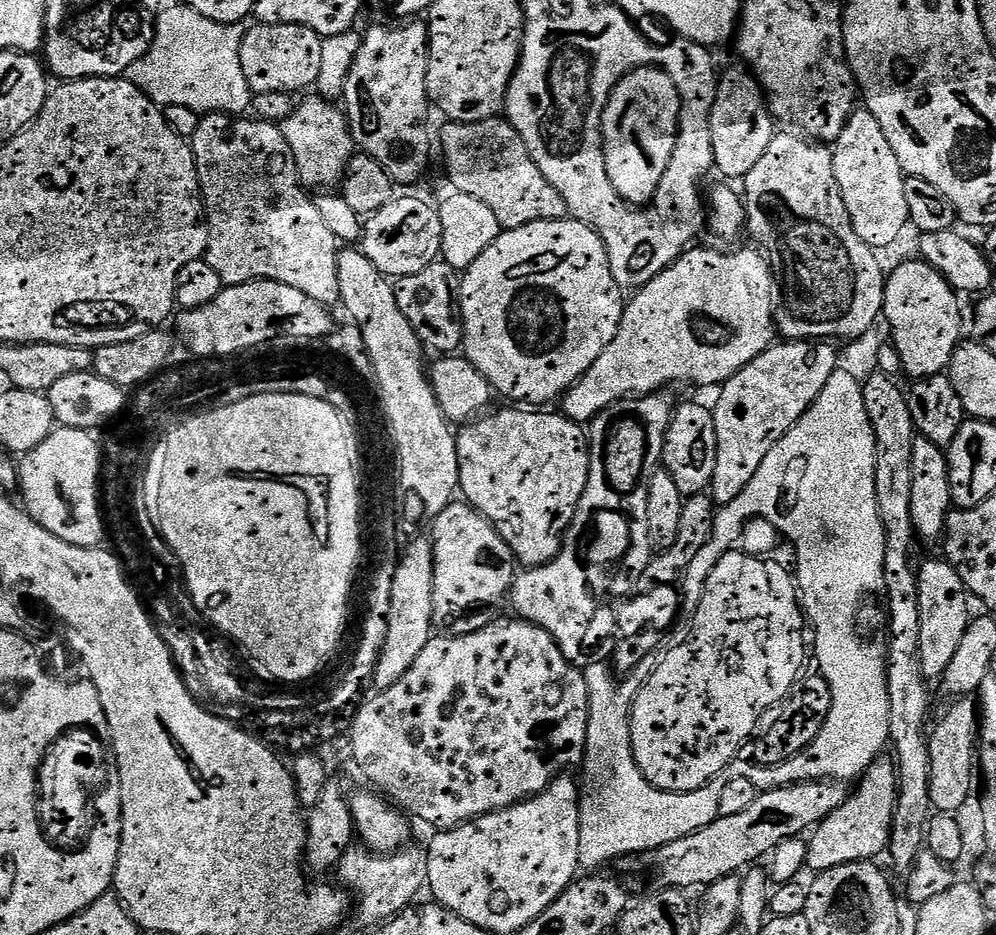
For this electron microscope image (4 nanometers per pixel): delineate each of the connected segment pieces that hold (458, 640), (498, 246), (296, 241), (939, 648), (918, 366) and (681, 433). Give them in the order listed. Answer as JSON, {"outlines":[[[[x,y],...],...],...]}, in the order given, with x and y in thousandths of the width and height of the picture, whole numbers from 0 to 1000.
{"outlines":[[[[496,661],[479,676],[455,680],[438,678],[424,691],[424,697],[416,704],[416,710],[394,734],[381,737],[369,750],[362,752],[357,766],[347,784],[349,796],[353,799],[353,809],[361,820],[361,826],[374,839],[379,848],[385,849],[403,870],[409,871],[415,878],[423,877],[426,881],[435,881],[435,887],[449,888],[461,886],[463,881],[477,879],[481,873],[490,868],[501,868],[523,856],[550,842],[559,829],[578,809],[578,803],[585,801],[590,794],[590,739],[588,725],[579,711],[572,709],[564,699],[560,687],[548,674],[530,663]]],[[[567,233],[565,235],[541,235],[532,237],[523,244],[512,244],[503,247],[502,252],[476,276],[476,280],[465,292],[460,304],[460,320],[462,322],[462,341],[466,344],[465,380],[477,394],[489,404],[495,420],[511,424],[511,429],[525,430],[530,434],[550,434],[553,428],[558,429],[574,414],[578,407],[584,405],[588,396],[600,385],[600,379],[612,370],[616,357],[620,357],[620,349],[624,344],[624,336],[629,324],[628,313],[619,304],[616,293],[612,289],[612,280],[608,272],[608,263],[604,255],[592,242],[584,237]]],[[[210,120],[202,123],[199,139],[195,139],[191,147],[201,191],[201,209],[207,224],[207,277],[215,289],[219,289],[219,297],[223,297],[227,306],[270,298],[295,306],[295,310],[311,314],[311,319],[320,325],[340,326],[339,258],[319,230],[319,220],[310,202],[301,196],[295,165],[291,152],[287,152],[284,136],[260,126],[245,127],[249,126],[238,126],[227,120]]],[[[951,598],[932,599],[923,604],[920,613],[922,622],[922,687],[924,688],[924,716],[929,724],[947,724],[962,687],[972,673],[973,659],[970,655],[972,633],[968,628],[962,610]]],[[[917,276],[891,292],[888,302],[887,341],[896,354],[895,367],[904,381],[907,401],[912,404],[937,402],[948,398],[956,388],[956,380],[964,359],[964,321],[954,302],[928,278]]],[[[687,432],[675,442],[675,450],[667,464],[665,499],[677,511],[677,520],[687,532],[702,530],[715,521],[719,497],[719,461],[716,437],[707,432]]]]}

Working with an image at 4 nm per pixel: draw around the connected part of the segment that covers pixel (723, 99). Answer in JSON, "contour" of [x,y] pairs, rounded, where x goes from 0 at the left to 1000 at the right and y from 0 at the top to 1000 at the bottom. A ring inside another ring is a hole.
{"contour":[[[742,72],[735,73],[728,81],[726,78],[722,82],[717,113],[713,122],[713,152],[717,156],[715,174],[720,185],[723,183],[725,187],[739,193],[735,195],[746,194],[747,188],[753,186],[753,182],[757,182],[757,176],[765,170],[765,165],[769,165],[769,160],[773,160],[773,152],[779,147],[781,140],[780,134],[775,134],[775,120],[771,117],[773,107],[767,95],[763,93],[763,87],[750,72]]]}

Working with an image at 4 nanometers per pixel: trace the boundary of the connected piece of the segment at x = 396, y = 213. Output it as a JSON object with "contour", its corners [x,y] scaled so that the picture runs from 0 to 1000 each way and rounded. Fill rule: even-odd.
{"contour":[[[399,209],[365,235],[363,267],[386,295],[401,297],[420,293],[443,277],[444,233],[437,221],[418,210]]]}

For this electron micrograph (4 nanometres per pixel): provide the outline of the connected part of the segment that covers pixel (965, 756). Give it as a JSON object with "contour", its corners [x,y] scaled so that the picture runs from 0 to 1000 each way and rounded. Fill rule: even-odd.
{"contour":[[[961,745],[958,750],[955,750],[943,766],[942,770],[939,772],[937,779],[935,775],[933,785],[932,785],[932,810],[934,811],[934,858],[936,859],[936,864],[940,868],[955,868],[957,871],[963,870],[963,864],[971,858],[974,845],[976,843],[976,821],[978,826],[978,812],[980,809],[980,782],[982,778],[982,753],[977,745]]]}

